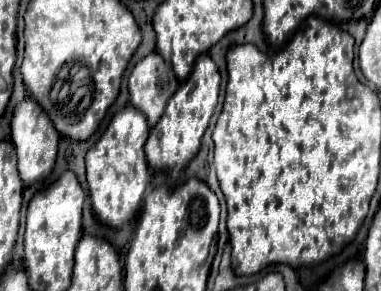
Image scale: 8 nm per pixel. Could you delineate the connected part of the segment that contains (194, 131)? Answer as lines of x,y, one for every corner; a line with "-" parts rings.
203,54
195,60
195,66
189,74
187,80
183,80
179,84
179,88
175,90
175,94
171,96
171,100
167,102
167,108
159,120
159,124
155,124
155,128
151,128
149,140
145,144
145,156
151,168
161,170
167,168
171,174
171,182
179,182
179,176
183,172
183,168
187,166
187,162
197,154
201,138
209,126
209,120
215,112
217,106
217,96
219,96
219,72
215,62

